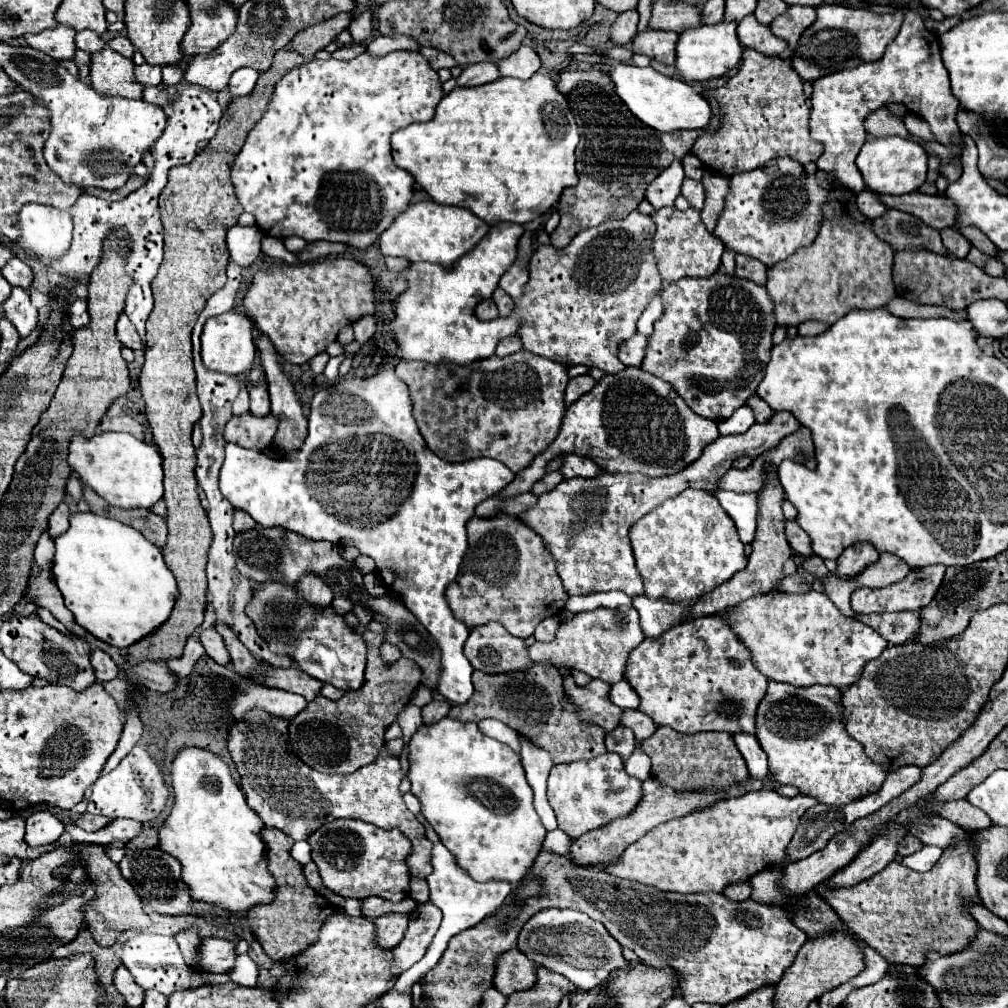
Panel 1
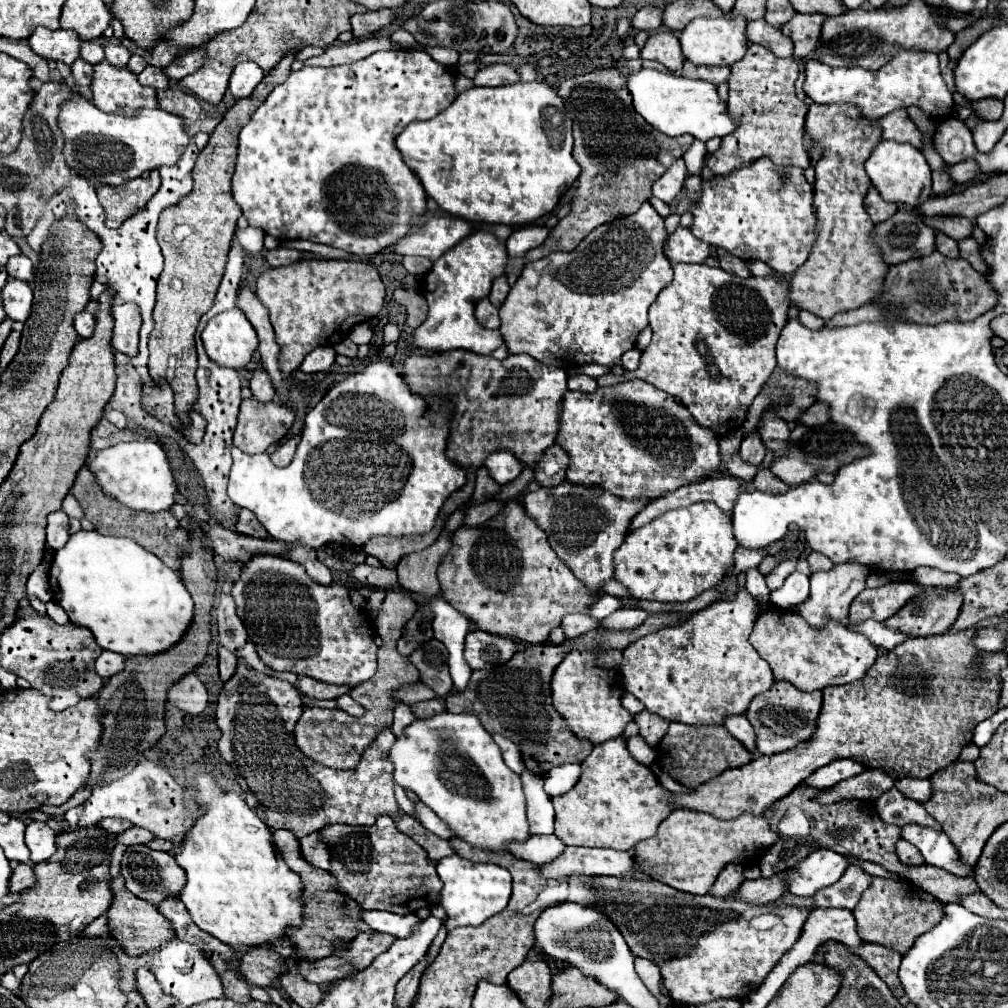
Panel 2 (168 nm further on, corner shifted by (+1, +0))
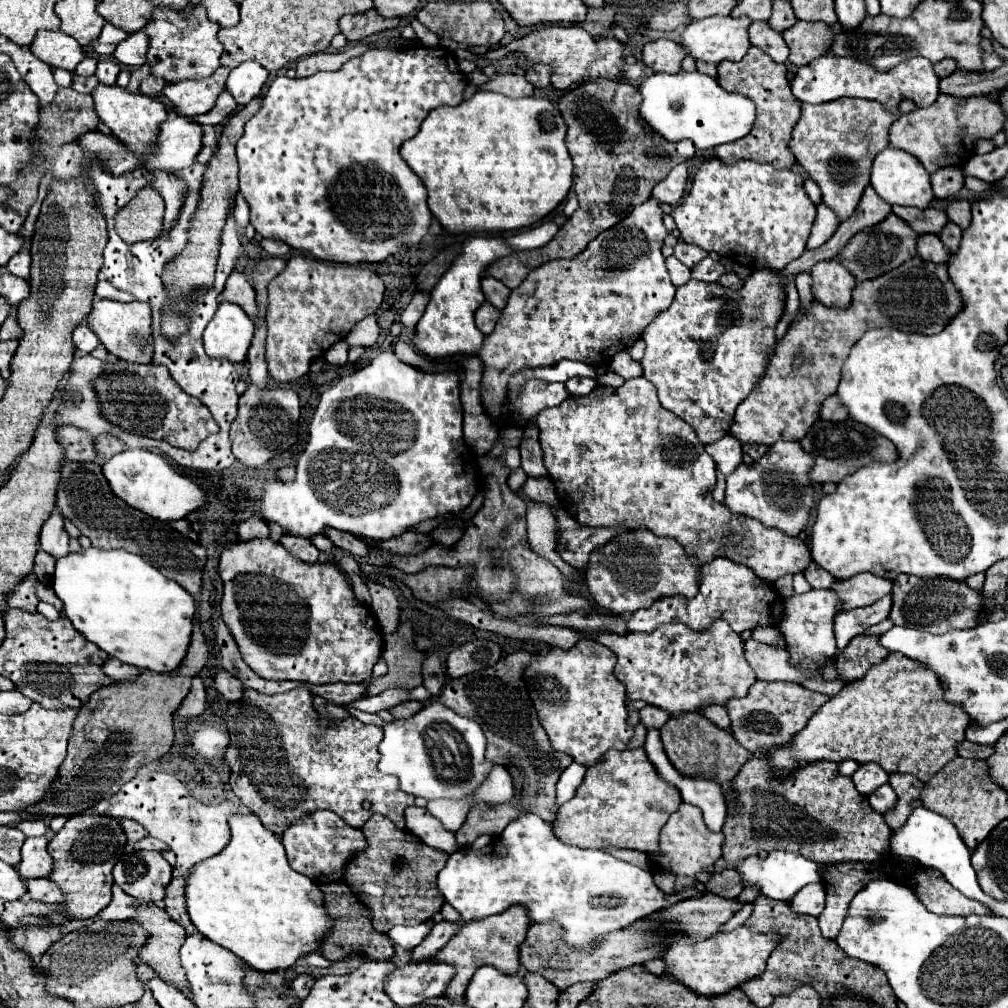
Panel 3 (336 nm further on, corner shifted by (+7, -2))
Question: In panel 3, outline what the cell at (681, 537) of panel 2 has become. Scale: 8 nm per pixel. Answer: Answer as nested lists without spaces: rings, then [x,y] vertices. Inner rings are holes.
[[[630,530],[620,532],[614,540],[592,552],[584,578],[598,606],[612,614],[630,614],[652,606],[652,602],[664,596],[696,596],[698,572],[700,568],[688,560],[688,554],[674,538],[660,538],[648,530]]]

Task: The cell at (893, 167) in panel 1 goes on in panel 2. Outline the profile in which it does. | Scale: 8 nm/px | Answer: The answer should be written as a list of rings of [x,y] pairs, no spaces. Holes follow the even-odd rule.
[[[880,140],[878,146],[872,150],[870,158],[864,164],[868,178],[872,180],[872,186],[880,192],[880,196],[886,202],[894,204],[908,204],[908,206],[918,206],[926,198],[930,198],[932,190],[932,180],[930,180],[930,166],[922,152],[910,144],[900,144],[892,140]]]

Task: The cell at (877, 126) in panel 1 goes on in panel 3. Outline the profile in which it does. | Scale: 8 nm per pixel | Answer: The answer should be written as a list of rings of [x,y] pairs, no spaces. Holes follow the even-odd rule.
[[[940,94],[928,108],[916,108],[910,114],[902,114],[890,128],[890,146],[900,148],[916,156],[924,168],[934,174],[946,166],[964,166],[974,154],[974,146],[980,138],[992,140],[1004,126],[1004,112],[1000,104],[988,96],[956,98]]]

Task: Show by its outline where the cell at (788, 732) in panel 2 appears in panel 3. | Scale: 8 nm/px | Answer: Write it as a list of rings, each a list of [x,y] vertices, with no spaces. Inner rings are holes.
[[[754,682],[744,698],[732,698],[726,704],[730,716],[730,730],[740,746],[754,752],[756,748],[776,748],[788,744],[808,720],[818,712],[828,696],[812,692],[792,682]]]

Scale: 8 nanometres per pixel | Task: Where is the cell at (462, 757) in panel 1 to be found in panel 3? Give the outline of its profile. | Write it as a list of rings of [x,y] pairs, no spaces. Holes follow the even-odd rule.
[[[438,700],[424,704],[422,710],[408,720],[376,720],[376,726],[386,732],[378,746],[378,770],[396,776],[400,780],[400,790],[412,796],[422,796],[426,800],[460,800],[470,796],[492,770],[492,764],[486,764],[484,758],[486,738],[480,724],[456,714]]]

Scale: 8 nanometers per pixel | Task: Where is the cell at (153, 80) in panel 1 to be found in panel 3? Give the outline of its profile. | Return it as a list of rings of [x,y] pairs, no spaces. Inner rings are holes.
[[[148,76],[148,78],[142,80],[142,84],[140,84],[140,92],[146,94],[146,96],[158,96],[164,86],[166,86],[166,80],[156,78],[156,76]]]

